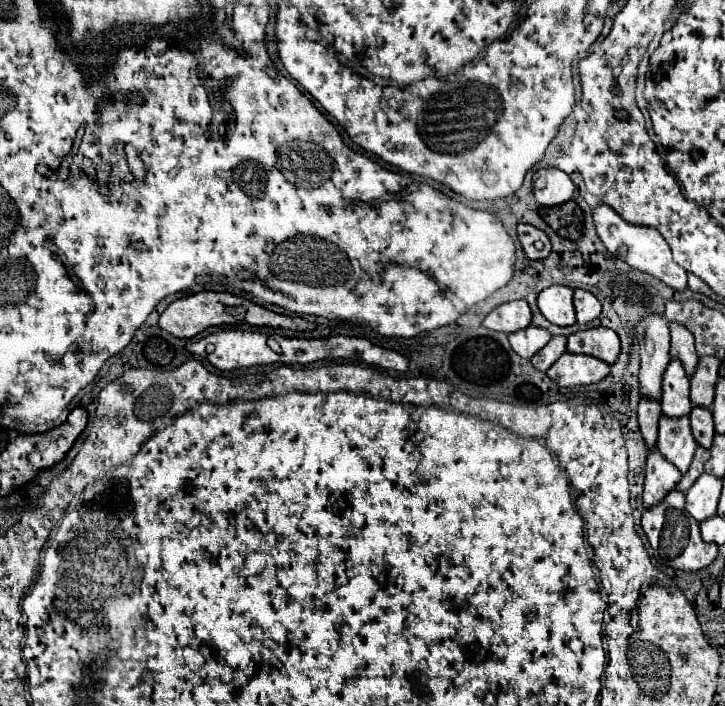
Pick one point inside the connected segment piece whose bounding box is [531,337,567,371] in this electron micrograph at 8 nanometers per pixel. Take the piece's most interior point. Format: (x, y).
(557, 346)

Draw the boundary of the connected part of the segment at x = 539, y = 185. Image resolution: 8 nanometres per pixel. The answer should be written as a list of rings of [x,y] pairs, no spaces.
[[[537,169],[533,175],[533,193],[539,205],[555,207],[573,197],[573,181],[559,169]]]

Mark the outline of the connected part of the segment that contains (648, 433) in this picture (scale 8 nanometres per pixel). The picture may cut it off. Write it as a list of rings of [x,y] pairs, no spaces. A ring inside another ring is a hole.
[[[641,399],[637,411],[639,411],[639,429],[643,433],[645,445],[647,445],[647,449],[655,449],[657,447],[657,423],[661,417],[661,405],[657,401]]]

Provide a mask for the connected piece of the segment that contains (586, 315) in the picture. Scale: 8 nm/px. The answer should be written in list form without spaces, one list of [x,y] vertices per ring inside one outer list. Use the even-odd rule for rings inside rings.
[[[577,289],[573,301],[575,301],[575,311],[577,311],[579,323],[591,323],[595,317],[599,317],[601,303],[597,301],[597,297],[593,293]]]

